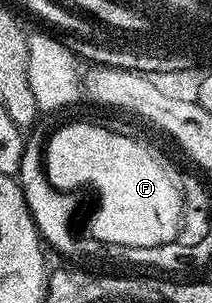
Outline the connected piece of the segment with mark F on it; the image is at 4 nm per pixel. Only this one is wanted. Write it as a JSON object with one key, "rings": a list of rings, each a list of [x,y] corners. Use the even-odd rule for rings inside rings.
{"rings":[[[66,124],[50,140],[46,148],[44,176],[54,176],[54,184],[78,184],[78,180],[94,180],[102,188],[102,212],[94,220],[94,232],[102,240],[122,240],[122,244],[158,244],[158,240],[178,239],[182,225],[182,195],[177,179],[141,144],[122,132],[101,128],[98,124]]]}

